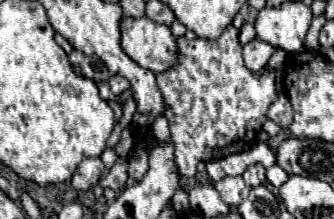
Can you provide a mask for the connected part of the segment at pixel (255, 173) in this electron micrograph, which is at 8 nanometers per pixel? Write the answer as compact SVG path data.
M254 164L254 166L248 166L248 168L246 168L246 172L242 174L242 178L244 178L244 182L246 182L248 186L258 186L258 184L262 184L264 178L266 178L264 172L266 172L264 166Z

